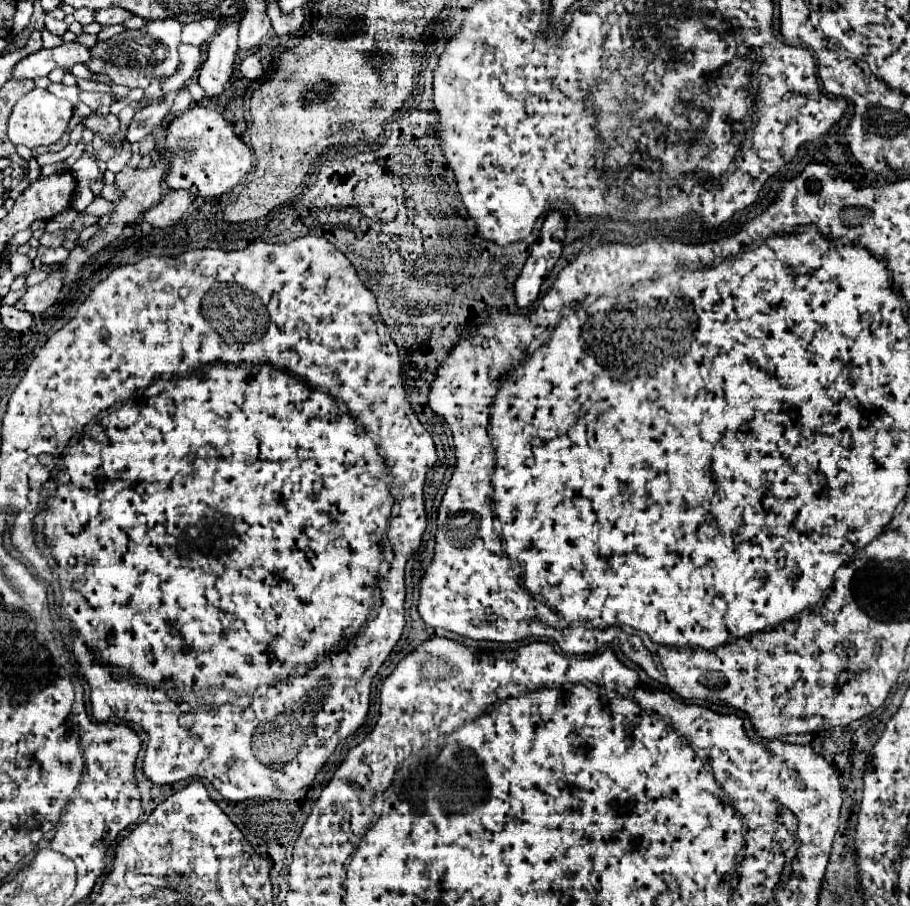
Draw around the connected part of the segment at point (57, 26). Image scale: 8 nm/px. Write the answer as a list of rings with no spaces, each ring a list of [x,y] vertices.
[[[46,14],[46,28],[48,28],[52,34],[62,36],[62,34],[68,30],[68,24],[66,24],[64,20],[56,20],[56,18],[52,18],[52,16]]]

